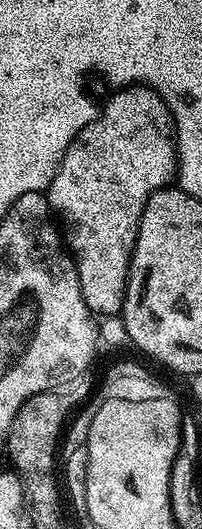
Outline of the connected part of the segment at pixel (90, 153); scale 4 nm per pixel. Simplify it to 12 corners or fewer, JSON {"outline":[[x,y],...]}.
{"outline":[[124,86],[46,189],[82,298],[121,315],[142,210],[178,172],[164,99]]}

